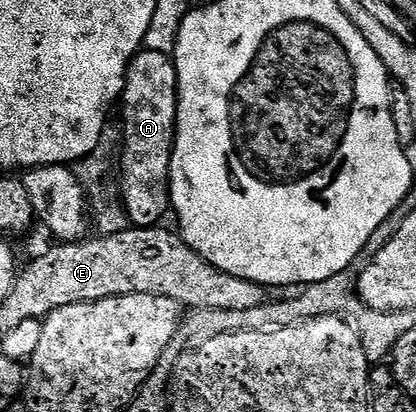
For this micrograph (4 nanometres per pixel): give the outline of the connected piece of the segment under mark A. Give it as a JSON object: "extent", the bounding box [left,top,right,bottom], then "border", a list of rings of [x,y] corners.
{"extent":[118,48,178,229],"border":[[[145,48],[133,57],[128,64],[128,73],[124,76],[124,130],[123,145],[118,152],[120,169],[118,178],[120,181],[120,199],[124,203],[125,213],[131,224],[137,229],[159,226],[164,216],[169,216],[170,202],[172,199],[172,148],[176,146],[176,112],[178,111],[178,75],[176,74],[176,62],[167,53]]]}

